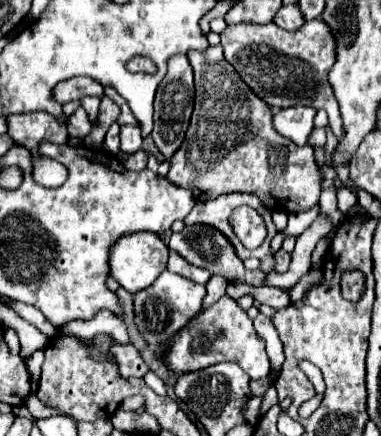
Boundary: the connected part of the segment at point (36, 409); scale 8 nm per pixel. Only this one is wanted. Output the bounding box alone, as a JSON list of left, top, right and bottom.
[26,395,66,419]

